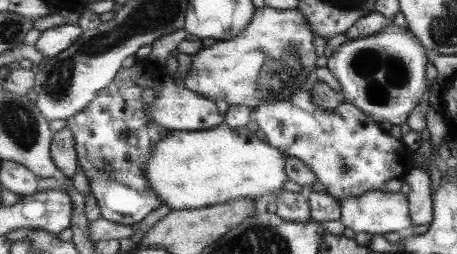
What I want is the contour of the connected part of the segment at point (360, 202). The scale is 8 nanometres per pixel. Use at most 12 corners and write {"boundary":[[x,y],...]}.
{"boundary":[[386,190],[339,202],[353,233],[382,235],[412,225],[408,198]]}

